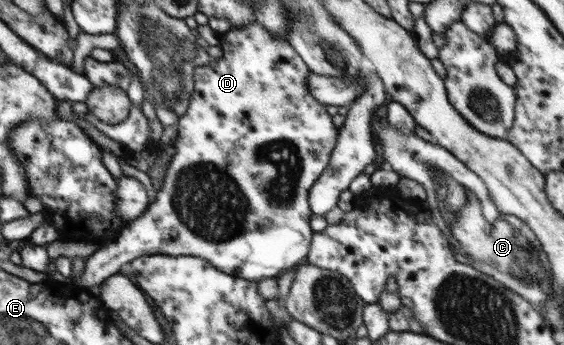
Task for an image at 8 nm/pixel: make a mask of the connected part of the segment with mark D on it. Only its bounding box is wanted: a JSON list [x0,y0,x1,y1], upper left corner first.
[70,22,339,290]

